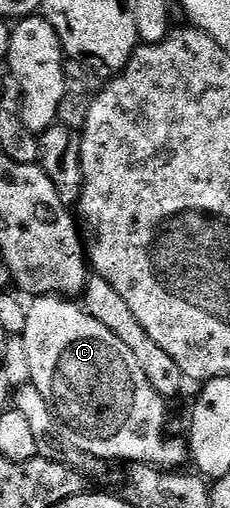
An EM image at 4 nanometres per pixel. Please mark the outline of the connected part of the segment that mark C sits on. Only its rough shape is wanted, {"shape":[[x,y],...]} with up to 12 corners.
{"shape":[[74,300],[26,306],[30,384],[68,446],[186,466],[168,402]]}

